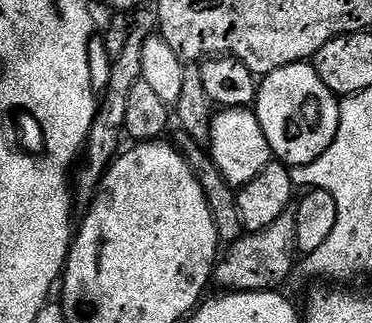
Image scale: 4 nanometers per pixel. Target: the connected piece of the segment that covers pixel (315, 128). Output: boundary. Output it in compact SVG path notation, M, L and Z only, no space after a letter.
M306 61L292 63L283 69L275 69L270 75L260 80L255 114L259 125L263 125L263 133L267 137L269 148L272 149L274 156L290 168L303 169L308 163L320 157L329 148L331 141L335 141L339 133L341 104L338 96L334 95L331 89L327 89L327 85L323 85L312 62Z

